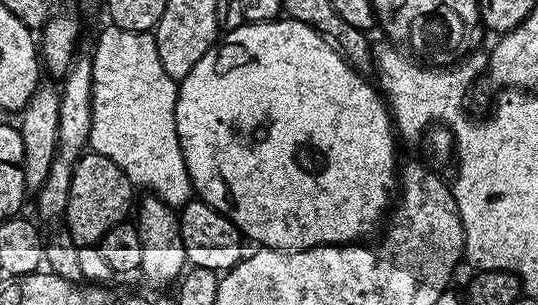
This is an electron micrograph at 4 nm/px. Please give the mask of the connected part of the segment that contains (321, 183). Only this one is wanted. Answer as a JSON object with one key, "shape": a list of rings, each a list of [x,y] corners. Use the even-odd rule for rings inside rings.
{"shape":[[[278,19],[276,21],[254,21],[240,25],[235,31],[224,34],[191,67],[191,71],[182,77],[177,86],[175,103],[175,127],[187,163],[193,192],[202,201],[206,201],[215,211],[219,211],[235,227],[241,230],[258,246],[266,249],[310,249],[316,245],[348,245],[360,242],[373,229],[373,224],[381,217],[381,212],[390,208],[399,185],[399,164],[397,165],[397,141],[393,119],[385,98],[378,86],[366,79],[341,58],[324,39],[311,27],[298,21]],[[249,132],[253,132],[254,141],[249,142]]]}

